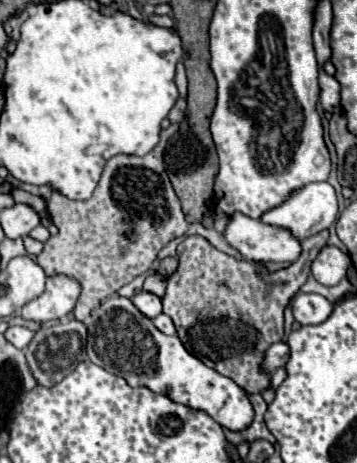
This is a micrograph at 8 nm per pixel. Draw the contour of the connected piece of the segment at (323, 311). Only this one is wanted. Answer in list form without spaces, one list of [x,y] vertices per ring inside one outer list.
[[[298,292],[292,300],[292,312],[296,322],[304,324],[320,324],[332,314],[332,304],[320,294],[304,294]]]

